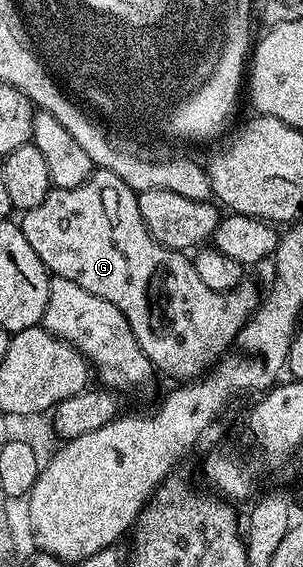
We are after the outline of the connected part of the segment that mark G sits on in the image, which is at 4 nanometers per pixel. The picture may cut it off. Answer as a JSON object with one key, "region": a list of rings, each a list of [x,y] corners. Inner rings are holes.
{"region":[[[98,169],[80,185],[51,189],[44,197],[44,201],[40,201],[40,205],[36,205],[31,211],[27,211],[21,216],[20,226],[24,237],[28,237],[28,245],[32,245],[33,251],[36,252],[36,257],[40,257],[40,261],[44,261],[44,265],[51,276],[67,279],[68,281],[76,281],[76,285],[80,285],[80,289],[88,289],[88,293],[92,293],[96,297],[116,305],[116,309],[120,309],[120,313],[124,313],[124,317],[128,321],[128,325],[132,329],[140,349],[144,349],[148,361],[159,372],[163,371],[164,374],[178,379],[174,381],[193,381],[199,378],[230,346],[230,342],[237,337],[242,326],[250,320],[250,316],[254,314],[260,302],[260,295],[254,292],[254,287],[249,281],[239,283],[233,291],[208,289],[208,285],[204,285],[204,281],[200,281],[200,277],[196,277],[196,269],[193,262],[183,252],[174,251],[170,247],[160,245],[150,236],[144,221],[140,217],[137,194],[124,180],[116,177],[116,173],[111,171]]]}

